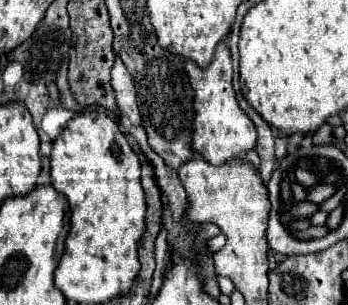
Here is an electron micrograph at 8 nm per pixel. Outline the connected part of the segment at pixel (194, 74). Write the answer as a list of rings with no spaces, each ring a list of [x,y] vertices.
[[[225,40],[215,48],[215,56],[207,68],[199,68],[193,60],[185,62],[189,82],[195,90],[195,118],[193,118],[193,150],[201,152],[211,164],[223,164],[227,160],[239,158],[241,152],[247,152],[255,146],[257,134],[249,116],[241,110],[235,90],[233,90],[233,70],[231,70],[231,50]]]

